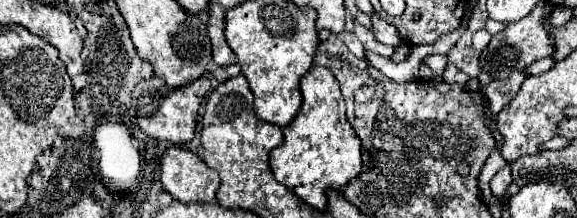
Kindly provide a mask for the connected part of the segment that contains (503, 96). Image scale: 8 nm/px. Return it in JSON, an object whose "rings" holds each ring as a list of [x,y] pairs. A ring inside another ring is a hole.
{"rings":[[[519,69],[519,71],[511,73],[507,79],[497,79],[497,81],[491,81],[487,85],[479,83],[479,91],[483,91],[483,95],[491,101],[493,115],[497,115],[503,109],[503,105],[507,105],[515,97],[515,93],[519,91],[521,83],[527,77],[529,75],[525,73],[525,69]]]}

